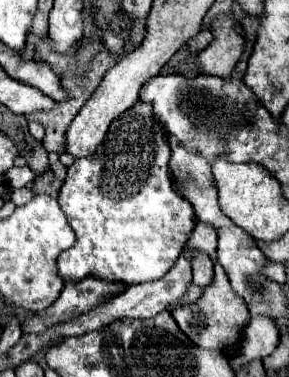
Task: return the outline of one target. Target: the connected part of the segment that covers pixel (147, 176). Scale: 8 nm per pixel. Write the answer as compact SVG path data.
M136 102L110 124L108 134L94 156L76 160L68 168L64 184L60 188L58 204L76 234L76 242L56 260L58 274L64 282L78 282L82 278L94 276L98 280L122 282L126 286L132 286L158 280L174 266L184 242L194 230L196 216L192 204L178 192L174 192L168 160L168 136L160 122L154 118L152 106L148 102Z

